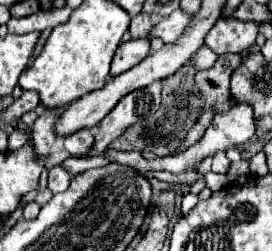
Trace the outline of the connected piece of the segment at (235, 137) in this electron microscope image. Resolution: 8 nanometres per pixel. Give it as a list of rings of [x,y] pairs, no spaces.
[[[236,102],[236,104],[232,106],[232,110],[228,110],[228,112],[224,112],[224,114],[216,114],[216,116],[212,118],[208,130],[204,132],[204,136],[202,136],[194,146],[190,146],[186,152],[182,152],[182,154],[178,154],[178,156],[147,160],[141,156],[140,152],[132,151],[127,152],[127,164],[125,152],[107,149],[103,153],[103,156],[108,158],[111,162],[143,168],[145,172],[153,170],[172,172],[172,174],[182,174],[182,172],[186,172],[192,164],[196,164],[198,160],[204,160],[204,158],[208,158],[208,156],[214,156],[216,152],[226,152],[226,148],[230,148],[230,146],[240,146],[240,144],[248,142],[248,140],[254,136],[254,130],[256,130],[256,124],[254,124],[252,108],[248,108],[248,104],[238,104],[238,102]]]

